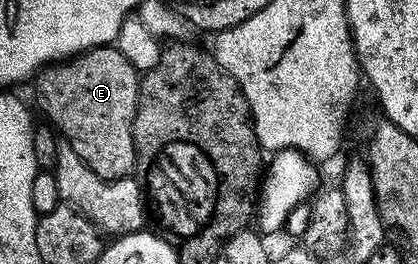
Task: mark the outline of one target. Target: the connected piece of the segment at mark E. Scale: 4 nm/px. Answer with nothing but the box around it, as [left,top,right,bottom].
[33,45,139,176]

